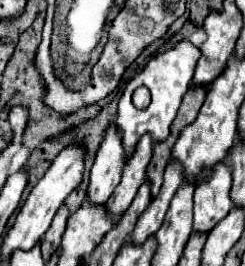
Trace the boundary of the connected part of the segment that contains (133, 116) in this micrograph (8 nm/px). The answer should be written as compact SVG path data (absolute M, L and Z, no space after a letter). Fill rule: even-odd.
M182 40L180 44L176 44L176 48L172 48L172 50L164 52L164 54L158 54L156 58L152 58L148 62L148 66L142 72L138 72L126 84L124 94L122 94L122 98L118 102L118 116L116 116L116 128L120 132L120 140L122 140L122 148L126 152L126 158L130 158L134 154L134 148L136 148L138 140L144 134L150 134L154 144L168 138L170 124L176 118L176 112L178 112L180 102L182 102L182 96L190 88L190 82L192 82L192 76L194 76L194 68L196 68L198 58L200 58L200 50L194 48L188 40ZM140 86L146 86L150 90L150 96L152 96L150 104L144 110L138 110L132 104L132 94Z

